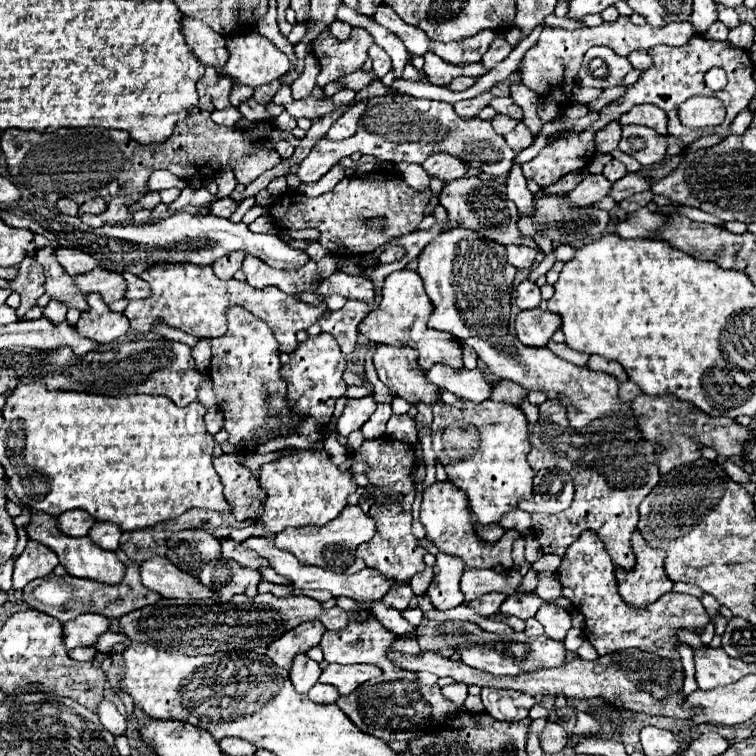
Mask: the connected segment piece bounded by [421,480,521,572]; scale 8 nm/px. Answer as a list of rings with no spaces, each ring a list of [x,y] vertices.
[[[451,480],[447,482],[433,482],[423,492],[423,504],[421,504],[421,524],[427,530],[427,540],[435,542],[441,552],[459,556],[469,568],[489,568],[495,572],[505,572],[513,568],[511,560],[511,546],[521,536],[517,530],[505,530],[503,544],[487,546],[487,542],[475,532],[469,512],[469,500],[467,494],[461,488],[455,488]]]

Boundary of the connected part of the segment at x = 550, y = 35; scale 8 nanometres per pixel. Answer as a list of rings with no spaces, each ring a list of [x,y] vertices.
[[[619,16],[615,22],[603,22],[601,26],[595,26],[595,28],[567,30],[567,28],[545,26],[537,44],[533,48],[529,48],[521,60],[521,80],[527,88],[531,88],[541,98],[553,100],[559,108],[565,108],[567,104],[573,102],[573,88],[577,86],[577,82],[575,82],[577,72],[581,68],[583,54],[591,46],[607,46],[619,56],[628,57],[637,48],[649,50],[649,48],[659,46],[659,44],[683,46],[693,34],[697,34],[697,30],[687,22],[665,24],[663,28],[651,28],[649,24],[635,26],[627,16]]]

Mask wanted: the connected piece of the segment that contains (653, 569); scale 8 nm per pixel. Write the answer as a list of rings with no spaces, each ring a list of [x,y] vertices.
[[[635,530],[631,536],[631,546],[637,558],[633,570],[617,568],[615,576],[619,582],[619,594],[629,606],[645,606],[655,602],[659,596],[673,588],[673,582],[663,570],[663,550],[651,548],[643,536]]]

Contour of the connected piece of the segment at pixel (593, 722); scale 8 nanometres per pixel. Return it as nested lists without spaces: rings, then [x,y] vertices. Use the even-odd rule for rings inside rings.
[[[573,709],[576,714],[575,734],[580,735],[584,732],[591,732],[592,735],[599,736],[599,729],[597,727],[597,720],[589,714]]]

